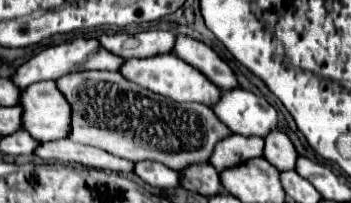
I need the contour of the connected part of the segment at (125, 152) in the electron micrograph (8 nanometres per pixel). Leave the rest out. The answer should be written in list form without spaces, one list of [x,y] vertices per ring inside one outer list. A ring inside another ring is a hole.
[[[84,72],[84,74],[66,74],[64,78],[56,80],[60,86],[62,94],[72,102],[72,134],[70,140],[102,148],[114,156],[132,160],[132,162],[142,162],[142,160],[152,160],[160,162],[172,170],[184,170],[192,164],[202,164],[208,162],[212,156],[214,146],[232,136],[232,130],[224,126],[224,122],[212,112],[210,106],[200,106],[200,104],[180,104],[172,102],[170,98],[164,98],[160,94],[154,94],[130,80],[126,80],[120,72]]]

